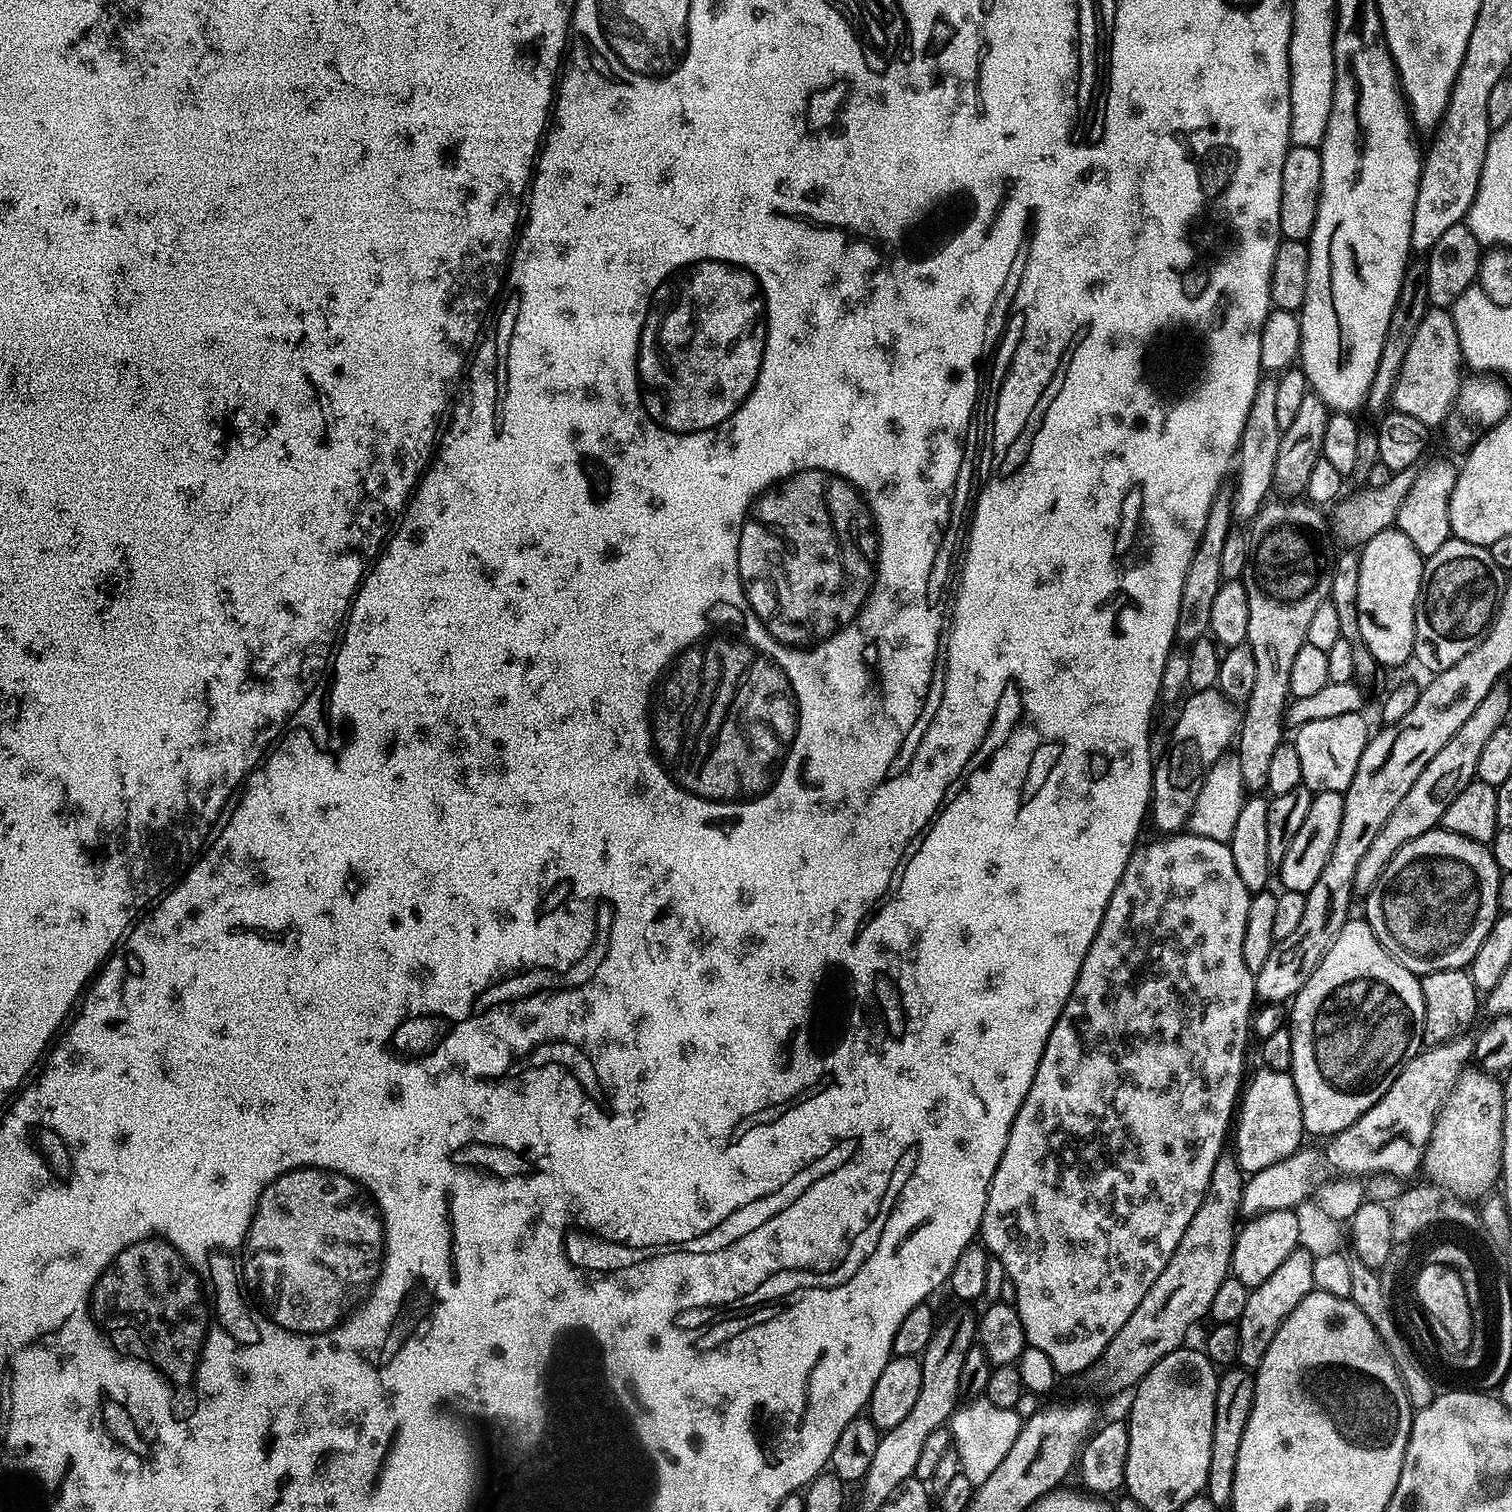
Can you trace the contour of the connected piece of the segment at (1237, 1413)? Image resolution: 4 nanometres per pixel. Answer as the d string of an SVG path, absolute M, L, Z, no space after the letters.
M1232 1366L1218 1379L1218 1394L1214 1406L1214 1430L1210 1442L1210 1474L1206 1494L1217 1506L1224 1506L1232 1499L1234 1466L1238 1466L1238 1446L1242 1446L1242 1434L1250 1416L1256 1382L1251 1371Z

